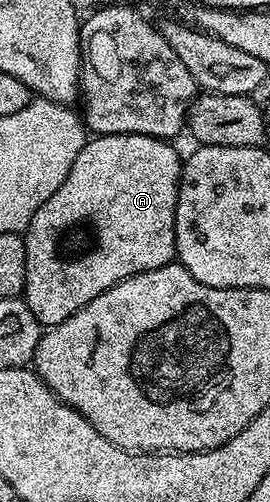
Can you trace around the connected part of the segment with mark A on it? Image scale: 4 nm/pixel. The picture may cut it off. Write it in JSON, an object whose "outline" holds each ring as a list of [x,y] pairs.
{"outline":[[[102,134],[89,137],[85,141],[82,152],[78,152],[78,160],[74,160],[66,180],[62,180],[58,192],[54,192],[54,196],[50,196],[50,200],[46,200],[46,204],[42,204],[42,208],[38,208],[38,212],[34,212],[24,234],[26,284],[22,297],[25,304],[30,308],[30,312],[34,312],[34,316],[39,320],[41,327],[47,328],[62,324],[62,320],[74,316],[74,312],[78,312],[86,304],[90,304],[90,300],[94,300],[94,296],[106,292],[111,286],[116,286],[122,280],[135,274],[144,274],[147,270],[165,266],[176,258],[174,220],[176,219],[176,188],[180,185],[182,154],[179,154],[172,145],[171,141],[151,138],[145,134]]]}

